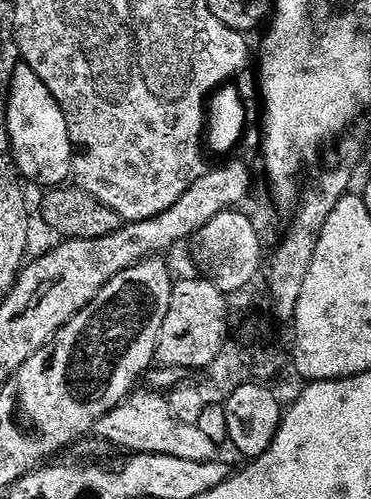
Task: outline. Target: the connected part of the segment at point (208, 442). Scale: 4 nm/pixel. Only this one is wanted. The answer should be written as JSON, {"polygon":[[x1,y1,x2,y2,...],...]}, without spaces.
{"polygon":[[139,390,122,400,109,414,105,414,95,423,94,435,101,439,108,440,115,448,124,448,124,453,138,454,169,454,173,458,186,458,188,462,209,462,216,459,217,443,195,425,186,425,174,416,170,410,170,402,166,395,150,390]]}

